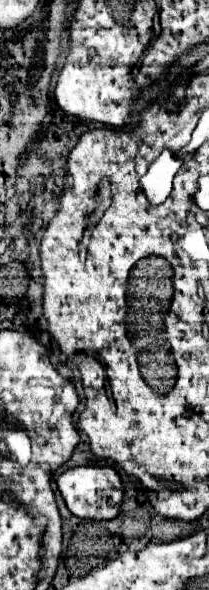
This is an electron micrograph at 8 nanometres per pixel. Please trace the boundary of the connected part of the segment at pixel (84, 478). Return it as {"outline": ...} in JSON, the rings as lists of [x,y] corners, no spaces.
{"outline":[[[80,466],[80,468],[70,468],[66,472],[62,472],[56,478],[58,490],[68,506],[68,510],[78,516],[78,518],[90,518],[90,520],[110,520],[116,518],[124,490],[122,490],[122,482],[120,476],[114,468],[110,466]]]}

